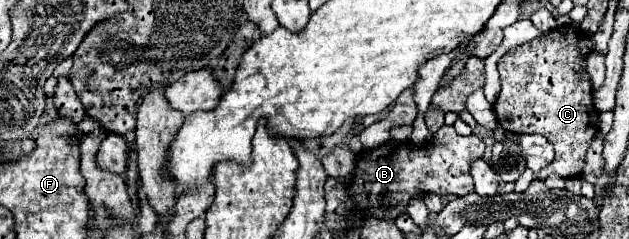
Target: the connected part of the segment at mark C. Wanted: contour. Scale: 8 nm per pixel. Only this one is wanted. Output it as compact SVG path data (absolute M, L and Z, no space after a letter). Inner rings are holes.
M576 25L556 27L534 41L510 49L498 61L502 89L494 103L494 113L500 127L510 133L540 133L556 149L554 161L540 171L540 181L550 173L558 173L560 177L580 177L586 151L598 133L592 83L586 71L586 57L580 51L584 37L588 35ZM578 65L582 65L582 71L576 71Z

